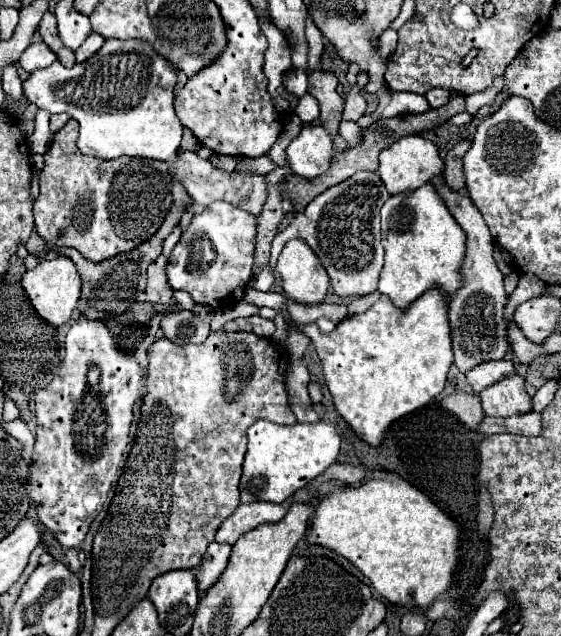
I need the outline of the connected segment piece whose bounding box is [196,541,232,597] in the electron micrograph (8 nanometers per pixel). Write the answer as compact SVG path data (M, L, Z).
M210 543L206 557L202 559L202 565L196 569L196 579L198 579L198 589L200 589L200 597L202 593L206 593L206 589L222 575L222 569L226 569L228 557L230 557L232 547L228 543Z

